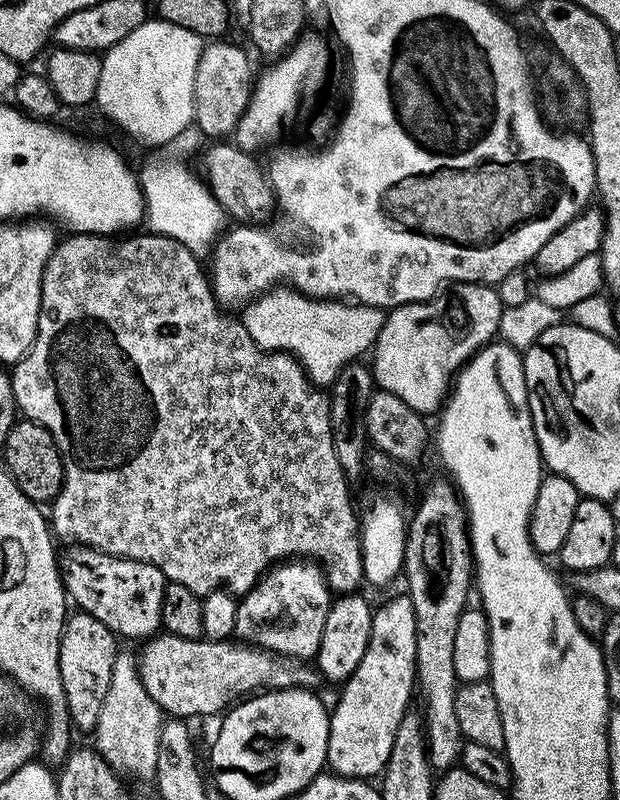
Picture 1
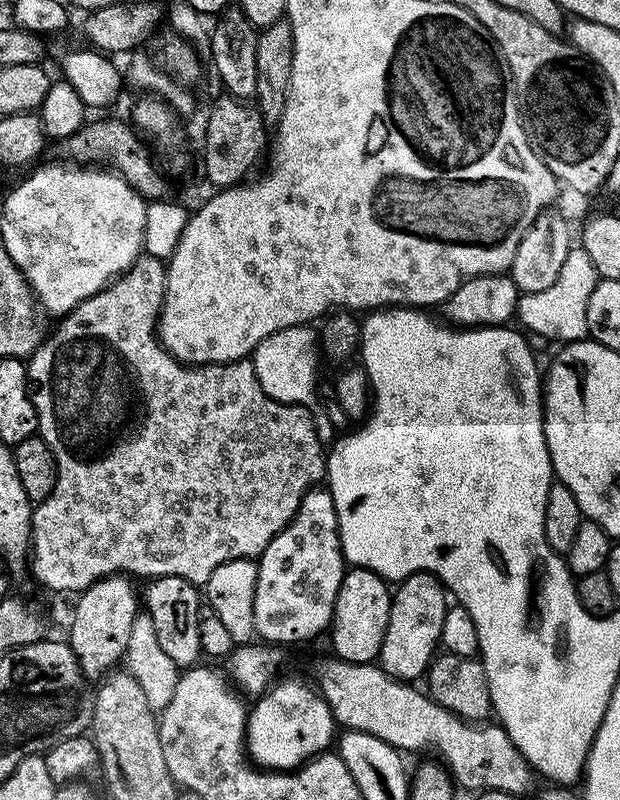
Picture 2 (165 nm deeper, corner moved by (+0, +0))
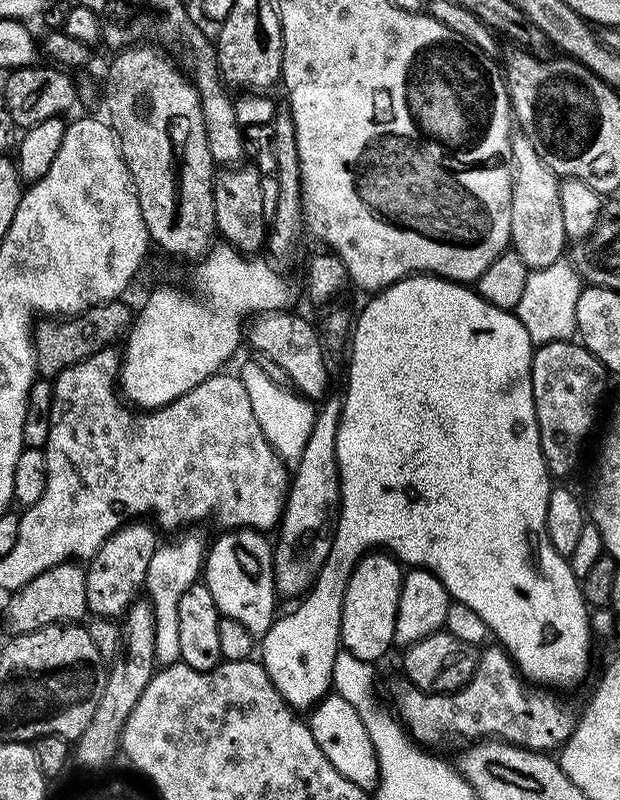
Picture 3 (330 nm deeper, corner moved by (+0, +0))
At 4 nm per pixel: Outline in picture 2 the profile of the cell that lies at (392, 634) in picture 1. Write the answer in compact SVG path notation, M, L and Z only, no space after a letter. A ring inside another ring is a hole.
M416 572L395 585L390 622L386 622L386 638L382 638L382 650L378 657L378 663L386 674L396 680L416 682L419 676L421 679L427 673L438 652L442 622L448 607L450 600L444 585L430 572Z

